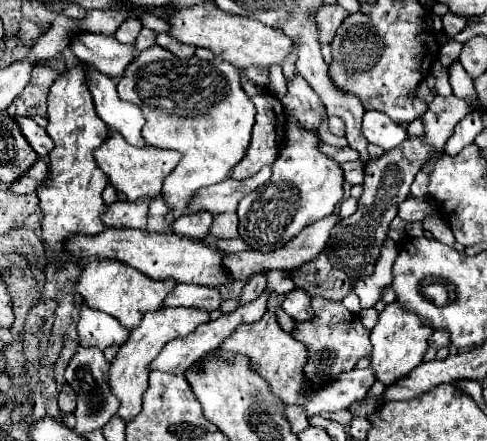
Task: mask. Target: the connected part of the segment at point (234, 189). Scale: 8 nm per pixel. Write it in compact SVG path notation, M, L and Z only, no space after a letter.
M263 167L257 175L243 179L243 181L235 181L235 179L225 179L217 185L209 185L203 187L201 191L197 191L193 203L189 205L189 213L197 213L197 211L209 211L209 213L235 213L239 201L255 191L259 185L263 185L271 175L269 167Z

